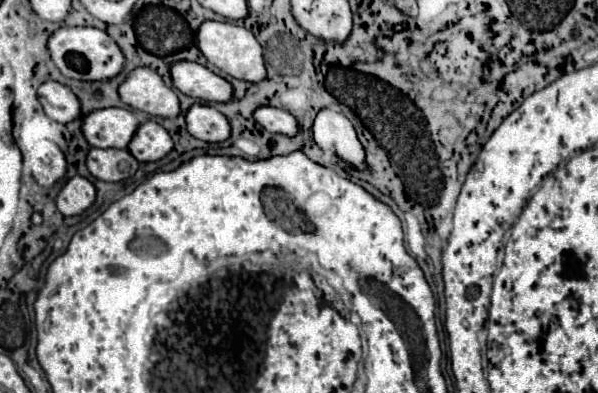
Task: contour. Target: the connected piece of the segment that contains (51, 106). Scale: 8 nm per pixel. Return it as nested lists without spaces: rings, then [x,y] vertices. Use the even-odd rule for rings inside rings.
[[[45,82],[39,86],[39,100],[51,120],[69,124],[81,116],[79,98],[59,82]]]

